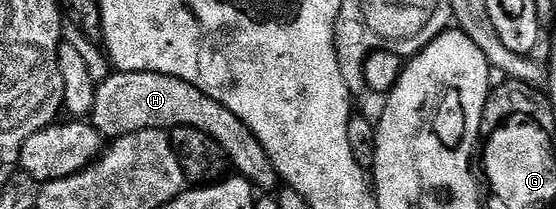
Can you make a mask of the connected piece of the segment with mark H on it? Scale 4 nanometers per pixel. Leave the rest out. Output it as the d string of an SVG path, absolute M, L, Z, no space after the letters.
M119 72L109 73L96 87L94 106L90 124L100 133L101 139L115 140L130 136L134 132L162 130L171 132L177 126L194 128L205 134L224 153L227 165L232 166L237 175L252 185L257 191L272 192L277 189L278 175L266 150L258 144L256 137L218 100L210 100L206 92L198 92L192 84L166 76L158 72Z

